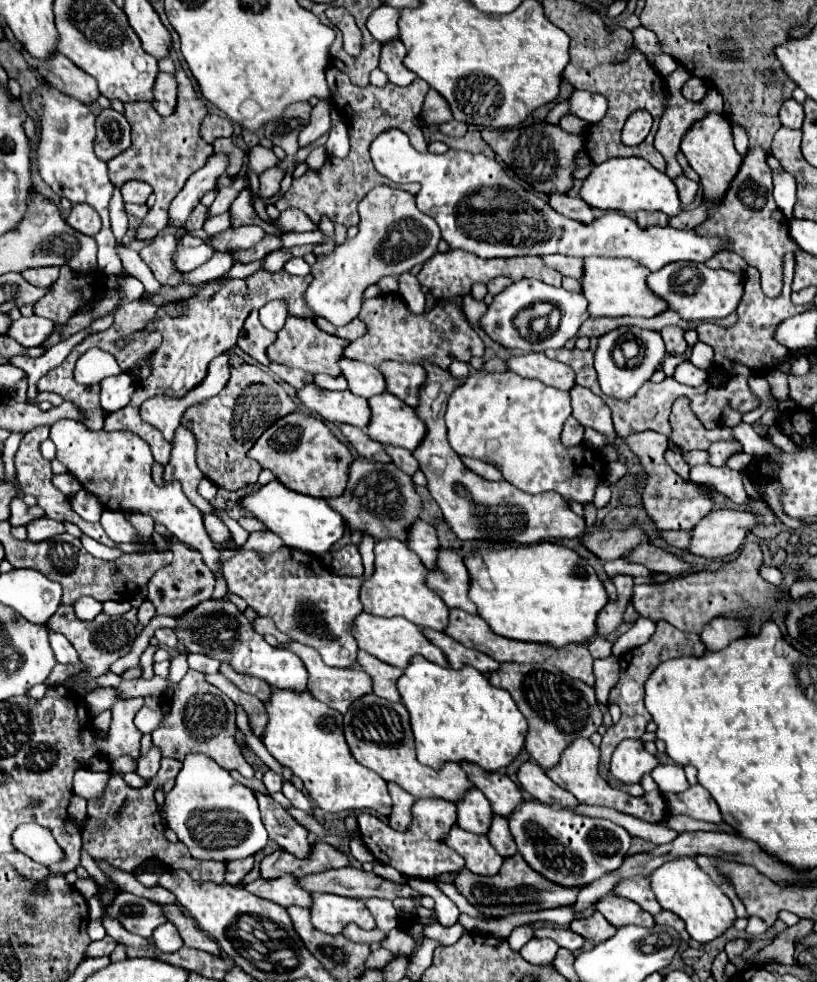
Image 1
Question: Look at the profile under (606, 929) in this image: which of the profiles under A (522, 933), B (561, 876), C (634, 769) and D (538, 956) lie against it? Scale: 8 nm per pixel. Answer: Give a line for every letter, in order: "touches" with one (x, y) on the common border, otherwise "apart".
A: apart
B: apart
C: apart
D: apart

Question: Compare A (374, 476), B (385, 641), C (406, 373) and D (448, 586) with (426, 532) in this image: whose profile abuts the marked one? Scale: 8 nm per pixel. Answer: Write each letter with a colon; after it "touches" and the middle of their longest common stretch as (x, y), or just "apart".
A: touches (409, 529)
B: apart
C: apart
D: touches (436, 562)

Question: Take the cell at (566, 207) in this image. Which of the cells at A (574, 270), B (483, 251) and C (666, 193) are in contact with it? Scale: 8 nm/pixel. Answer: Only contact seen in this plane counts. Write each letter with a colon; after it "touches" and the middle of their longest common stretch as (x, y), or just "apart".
A: apart
B: touches (569, 217)
C: touches (586, 202)

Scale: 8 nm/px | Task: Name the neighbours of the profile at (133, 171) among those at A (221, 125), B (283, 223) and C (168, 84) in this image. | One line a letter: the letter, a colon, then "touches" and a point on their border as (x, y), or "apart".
A: touches (200, 134)
B: apart
C: touches (176, 101)

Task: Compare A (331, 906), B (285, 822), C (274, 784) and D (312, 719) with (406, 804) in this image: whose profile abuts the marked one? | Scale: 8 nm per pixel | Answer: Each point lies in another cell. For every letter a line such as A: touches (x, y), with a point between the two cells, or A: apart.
A: apart
B: apart
C: apart
D: touches (391, 799)

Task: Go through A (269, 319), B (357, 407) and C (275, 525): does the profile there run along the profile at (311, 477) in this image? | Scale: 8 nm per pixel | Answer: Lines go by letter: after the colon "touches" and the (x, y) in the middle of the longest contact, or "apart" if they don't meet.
A: apart
B: touches (315, 415)
C: touches (297, 491)

